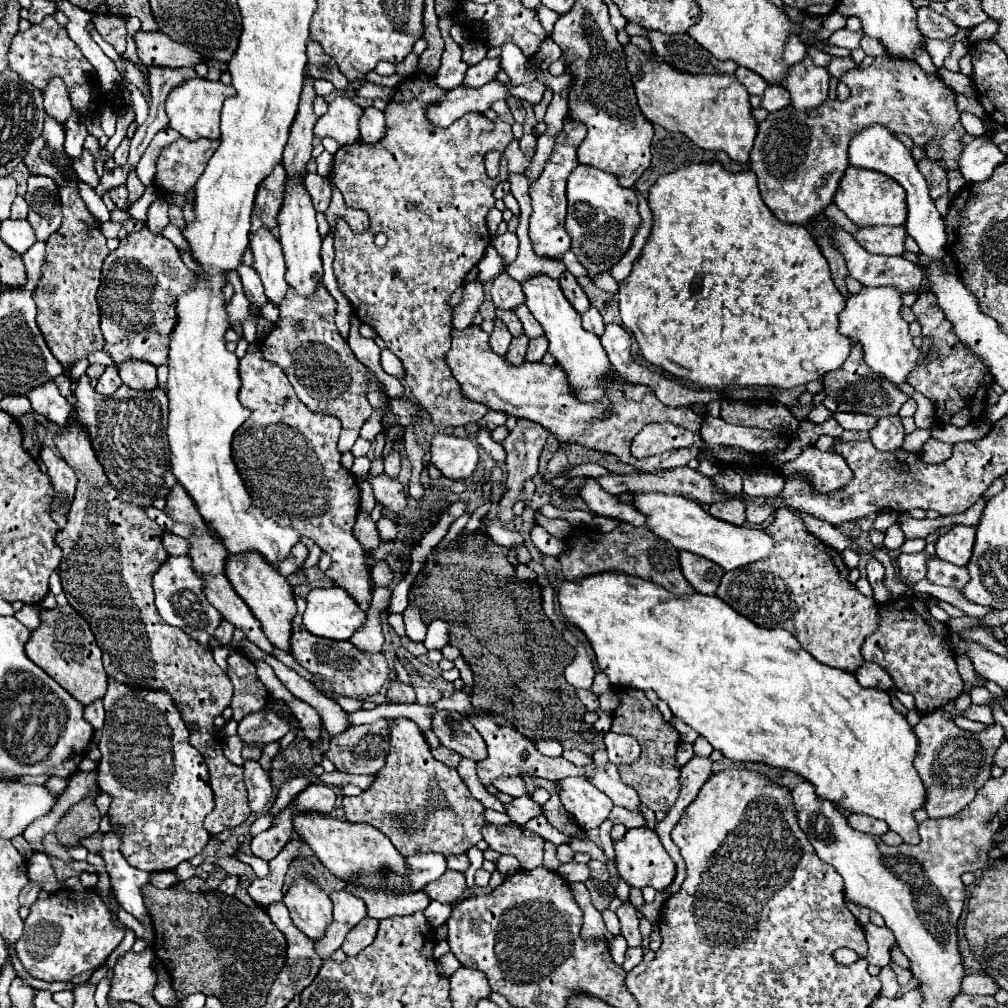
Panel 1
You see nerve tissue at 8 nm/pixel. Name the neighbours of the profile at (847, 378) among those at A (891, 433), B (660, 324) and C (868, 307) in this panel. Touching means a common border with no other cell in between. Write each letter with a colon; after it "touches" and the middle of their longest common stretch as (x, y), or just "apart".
A: touches (887, 416)
B: touches (843, 361)
C: touches (871, 368)

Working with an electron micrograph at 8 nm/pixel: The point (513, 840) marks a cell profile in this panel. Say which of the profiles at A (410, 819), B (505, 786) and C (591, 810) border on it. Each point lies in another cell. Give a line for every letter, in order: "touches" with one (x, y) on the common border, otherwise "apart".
A: touches (481, 831)
B: apart
C: apart

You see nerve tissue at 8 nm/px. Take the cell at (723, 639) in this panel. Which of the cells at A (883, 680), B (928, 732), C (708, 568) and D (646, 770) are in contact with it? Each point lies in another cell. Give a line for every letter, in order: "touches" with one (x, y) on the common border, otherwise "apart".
A: touches (867, 688)
B: touches (917, 769)
C: touches (703, 593)
D: touches (631, 688)

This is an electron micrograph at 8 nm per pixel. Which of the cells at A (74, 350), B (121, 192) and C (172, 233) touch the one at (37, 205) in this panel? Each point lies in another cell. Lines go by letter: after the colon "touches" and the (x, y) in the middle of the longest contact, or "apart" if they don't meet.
A: touches (60, 211)
B: apart
C: apart

